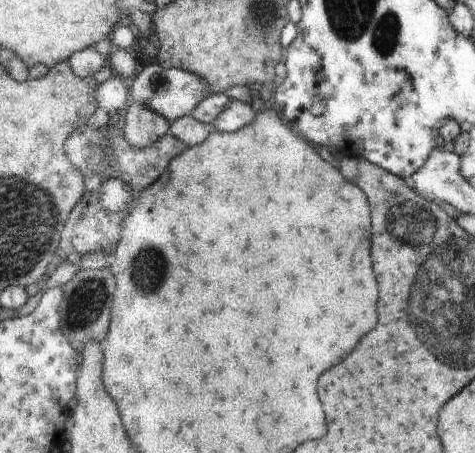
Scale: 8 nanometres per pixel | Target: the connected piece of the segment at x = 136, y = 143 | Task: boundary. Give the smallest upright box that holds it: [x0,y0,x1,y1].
[123,103,171,149]

